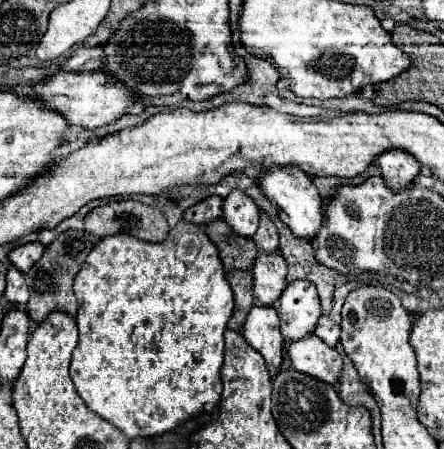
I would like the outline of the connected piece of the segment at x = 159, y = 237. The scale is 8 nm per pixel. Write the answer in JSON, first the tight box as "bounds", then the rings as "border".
{"bounds":[85,200,169,242],"border":[[[117,200],[93,208],[85,216],[85,230],[99,238],[129,234],[147,242],[163,242],[169,234],[169,224],[153,206],[135,200]]]}

